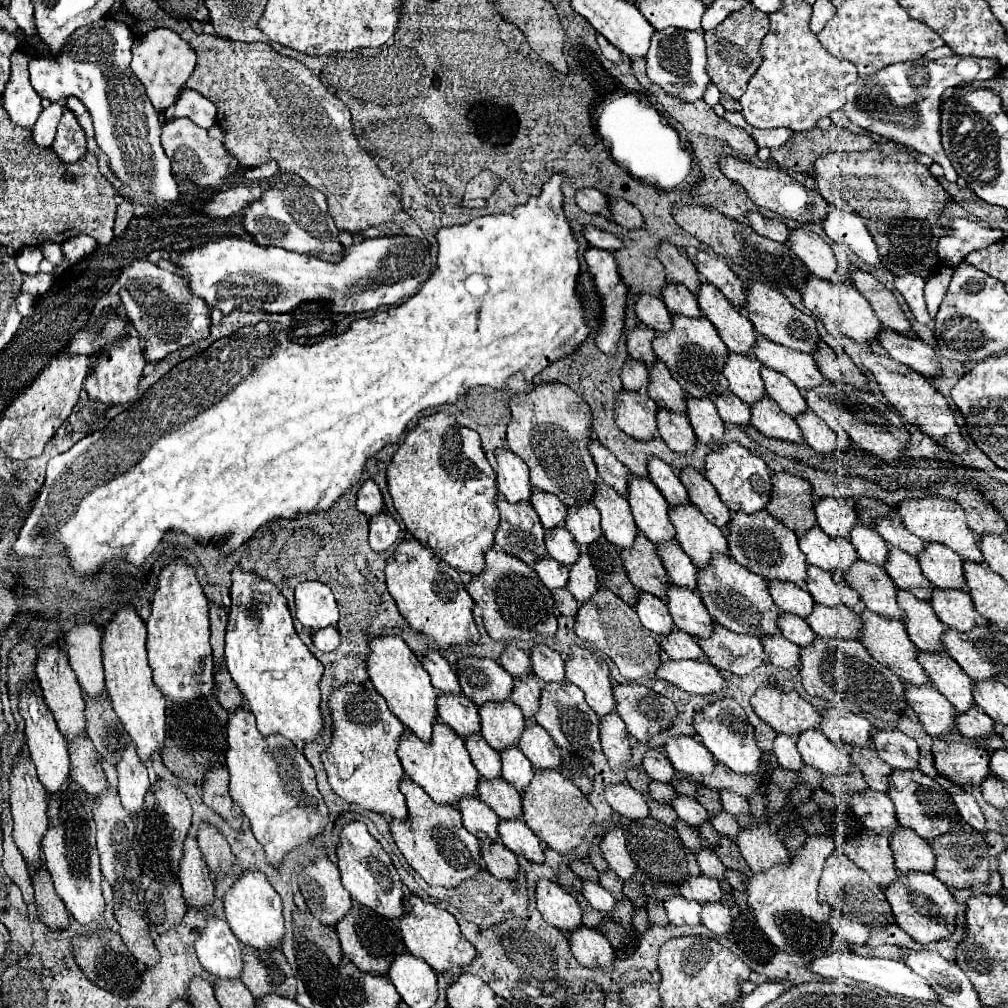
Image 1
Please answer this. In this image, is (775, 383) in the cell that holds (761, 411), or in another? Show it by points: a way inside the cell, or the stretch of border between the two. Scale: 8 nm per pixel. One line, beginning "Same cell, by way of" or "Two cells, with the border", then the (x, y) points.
Two cells, with the border (767, 397), (772, 398), (788, 416), (796, 419)

